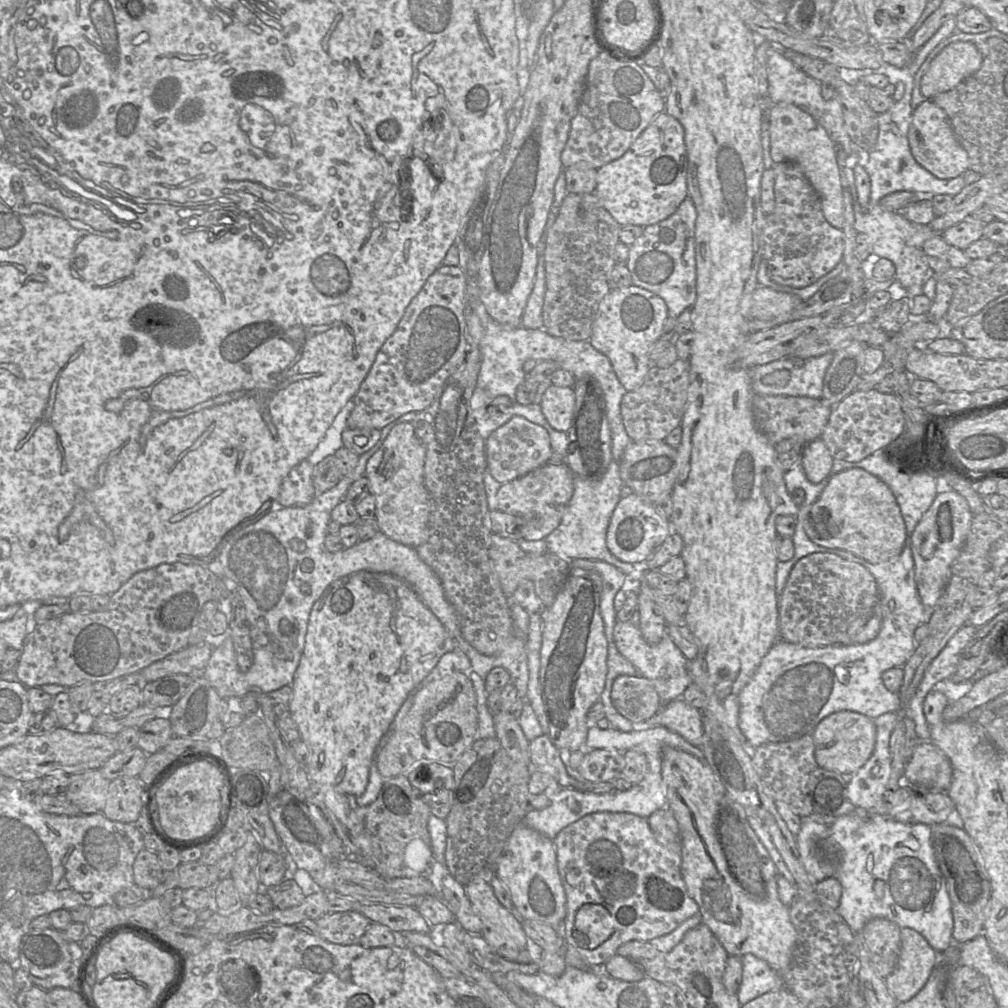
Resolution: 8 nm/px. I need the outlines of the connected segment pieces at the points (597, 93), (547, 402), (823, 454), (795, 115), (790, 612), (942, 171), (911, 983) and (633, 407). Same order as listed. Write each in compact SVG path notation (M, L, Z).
M599 52L589 63L585 87L560 156L562 166L597 170L620 158L662 112L665 99L637 63L622 62Z
M552 384L543 394L540 407L546 420L555 430L567 432L575 407L573 388Z
M819 438L804 446L800 463L808 481L819 484L829 475L833 458L825 443Z
M789 103L769 105L767 109L770 135L770 154L773 162L790 161L796 163L818 193L825 220L833 227L842 229L843 187L837 163L837 145L826 130L807 112Z
M813 553L794 565L779 596L779 639L806 648L848 645L878 602L878 585L865 567L834 554Z
M931 100L922 102L913 110L908 142L916 162L939 179L952 179L969 169L968 154L955 136L947 114Z
M900 928L900 951L885 985L898 1003L910 1000L926 983L938 954L916 931Z
M678 359L667 368L652 365L643 384L623 396L621 416L631 441L664 441L674 428L681 425L687 403L689 374L689 359Z

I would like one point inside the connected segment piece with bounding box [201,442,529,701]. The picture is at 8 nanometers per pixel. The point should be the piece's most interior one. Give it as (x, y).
(279, 565)

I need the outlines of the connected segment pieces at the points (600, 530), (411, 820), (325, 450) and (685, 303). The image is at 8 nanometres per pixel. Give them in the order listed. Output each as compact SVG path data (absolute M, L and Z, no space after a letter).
M612 459L607 470L600 478L582 478L574 476L574 492L565 509L559 526L545 541L547 551L564 559L571 566L573 559L594 559L605 561L629 575L640 568L645 572L645 563L627 563L616 558L607 547L607 530L615 507L621 499L623 481L620 476L619 462Z
M406 775L385 779L377 799L354 811L360 834L365 836L372 848L373 869L380 876L389 879L420 876L419 872L405 865L404 857L407 846L414 840L421 840L431 846L428 831L430 809Z
M352 401L348 402L335 417L324 437L308 456L311 464L316 465L329 455L334 455L336 451L343 447L342 433L348 428L347 418L353 408Z
M686 197L668 218L651 226L629 246L626 262L632 284L646 289L662 298L668 316L678 316L696 301L695 223L696 209L690 197Z

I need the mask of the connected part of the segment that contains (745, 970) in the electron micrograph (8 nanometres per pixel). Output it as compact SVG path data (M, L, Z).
M750 953L741 958L742 980L737 993L741 1005L765 993L785 988L782 976L766 961Z

